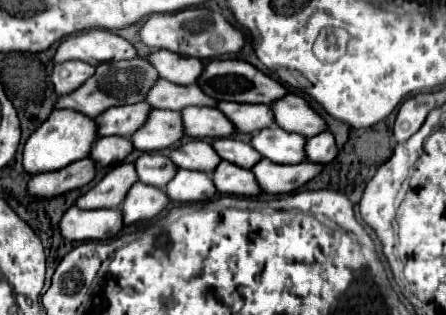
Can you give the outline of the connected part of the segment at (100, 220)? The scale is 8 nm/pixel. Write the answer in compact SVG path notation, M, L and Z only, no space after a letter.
M72 206L60 220L62 236L68 240L110 240L122 230L118 208L80 210Z

